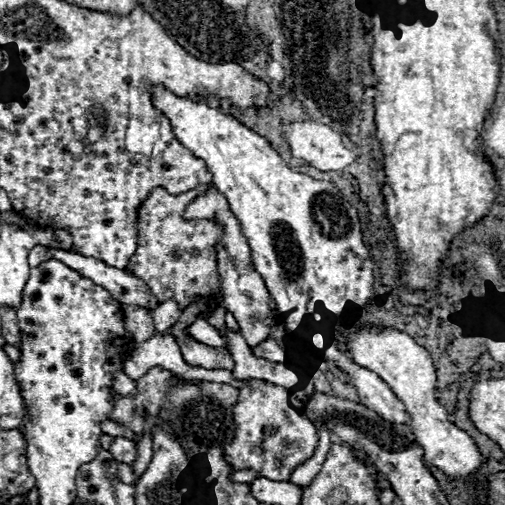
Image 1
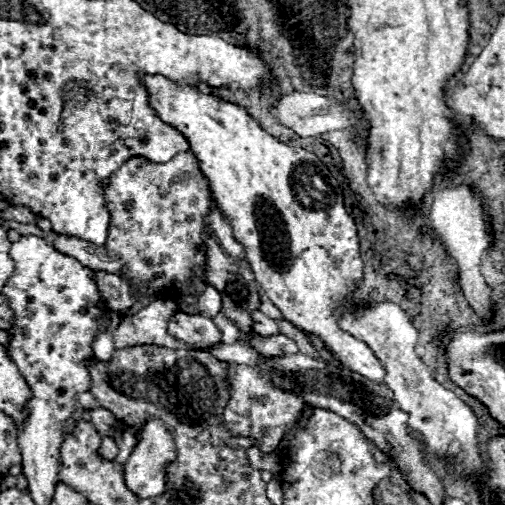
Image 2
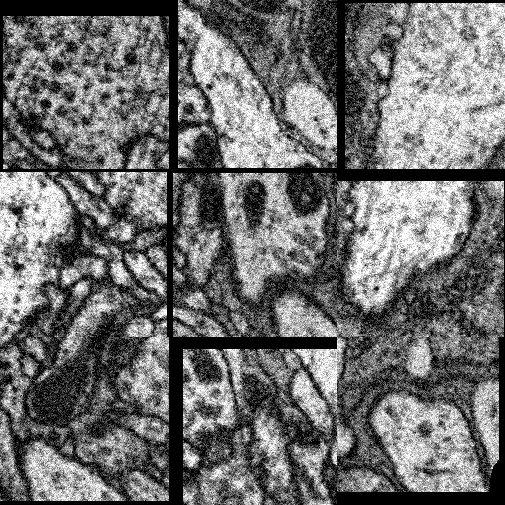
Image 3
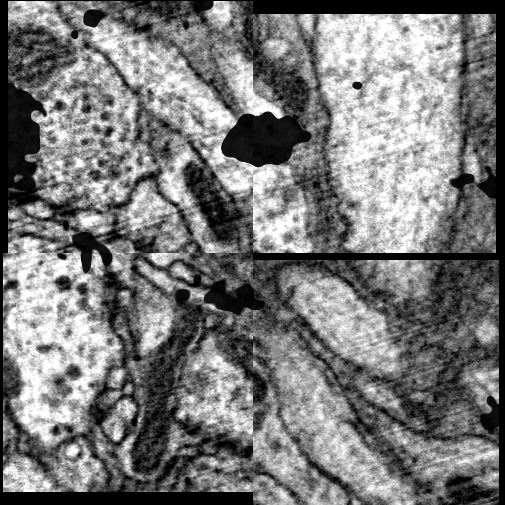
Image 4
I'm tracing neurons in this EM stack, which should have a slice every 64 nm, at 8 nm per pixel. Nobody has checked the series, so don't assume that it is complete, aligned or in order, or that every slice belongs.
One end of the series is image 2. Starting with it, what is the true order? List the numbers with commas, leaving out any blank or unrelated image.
2, 1, 3, 4

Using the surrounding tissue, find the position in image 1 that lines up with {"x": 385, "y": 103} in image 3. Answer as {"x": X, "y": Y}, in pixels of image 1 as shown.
{"x": 372, "y": 105}

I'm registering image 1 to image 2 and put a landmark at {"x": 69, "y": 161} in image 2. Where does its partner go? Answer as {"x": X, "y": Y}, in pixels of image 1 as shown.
{"x": 94, "y": 185}

